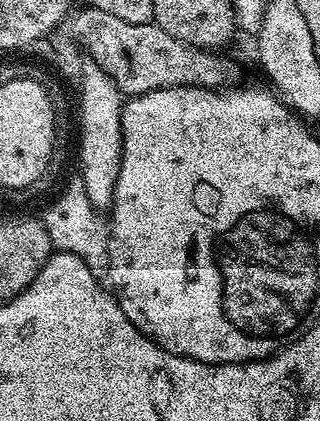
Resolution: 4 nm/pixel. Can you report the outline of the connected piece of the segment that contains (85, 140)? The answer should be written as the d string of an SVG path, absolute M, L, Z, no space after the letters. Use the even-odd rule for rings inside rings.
M95 63L84 66L80 94L80 169L78 176L85 184L86 197L96 210L104 211L114 199L114 187L118 183L118 171L122 161L122 127L120 110L122 94L111 77Z

